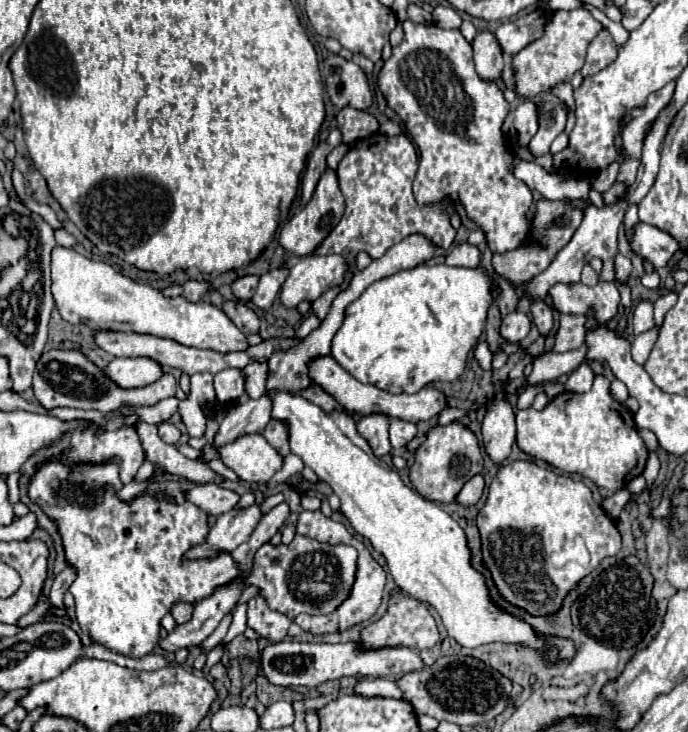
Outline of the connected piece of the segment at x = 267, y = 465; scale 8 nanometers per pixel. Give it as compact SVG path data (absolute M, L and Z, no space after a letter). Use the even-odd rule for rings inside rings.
M262 434L242 436L220 448L222 462L232 468L244 482L268 482L280 468L282 456L272 448Z

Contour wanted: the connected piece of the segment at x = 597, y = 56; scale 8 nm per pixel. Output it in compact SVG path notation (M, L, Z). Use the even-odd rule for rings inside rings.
M602 30L588 46L588 54L586 54L586 64L582 66L580 74L598 74L600 70L604 70L608 64L612 64L612 60L616 60L618 56L618 44L612 40L612 36L608 34L608 30Z

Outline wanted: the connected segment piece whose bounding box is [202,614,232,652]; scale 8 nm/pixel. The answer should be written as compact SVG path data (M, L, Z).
M230 614L222 618L222 622L218 624L218 628L216 628L216 630L214 630L214 632L212 632L204 642L202 642L202 650L204 650L204 652L210 652L214 646L218 646L218 644L224 640L230 622L232 622L232 616L230 616Z

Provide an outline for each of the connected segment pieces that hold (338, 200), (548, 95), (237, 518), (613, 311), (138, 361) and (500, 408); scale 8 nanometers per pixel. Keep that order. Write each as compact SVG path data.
M326 170L322 174L318 186L316 186L316 192L314 192L312 200L300 212L296 212L286 222L286 226L280 230L278 242L284 248L286 256L288 258L300 258L300 256L312 254L322 244L322 240L332 232L332 228L340 222L342 214L344 214L344 196L342 196L342 192L338 188L338 178L336 178L336 174L332 170Z
M540 92L540 96L534 96L530 100L536 104L540 128L530 140L528 148L534 156L548 154L552 140L564 132L568 110L566 104L560 98L556 98L552 92Z
M256 504L250 508L242 508L242 510L234 508L226 514L222 514L216 520L216 524L210 528L204 542L192 546L184 554L184 558L186 560L204 560L204 558L212 558L220 552L232 552L236 546L244 544L250 538L252 530L260 522L260 518L262 518L262 512Z
M598 282L594 288L584 284L556 284L550 288L554 306L562 314L586 314L594 310L594 318L602 324L618 314L620 294L614 282Z
M114 358L104 372L120 388L148 386L162 376L160 364L150 358Z
M504 396L486 410L486 418L482 422L482 442L492 462L500 464L510 456L514 440L516 440L514 410Z

